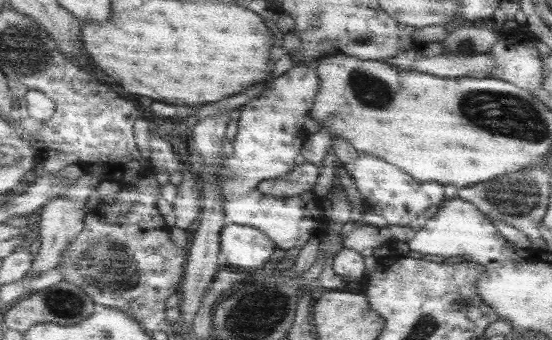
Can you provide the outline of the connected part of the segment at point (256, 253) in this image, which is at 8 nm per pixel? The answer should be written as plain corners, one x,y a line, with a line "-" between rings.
226,226
222,230
222,254
232,266
262,272
262,266
276,252
276,246
266,232
254,226

